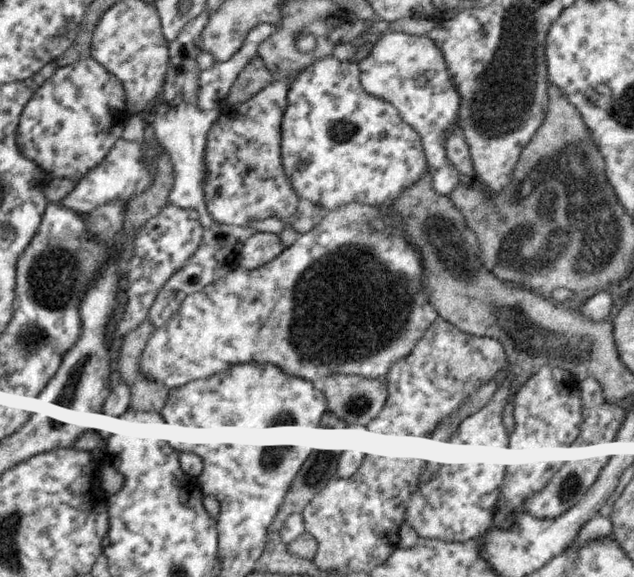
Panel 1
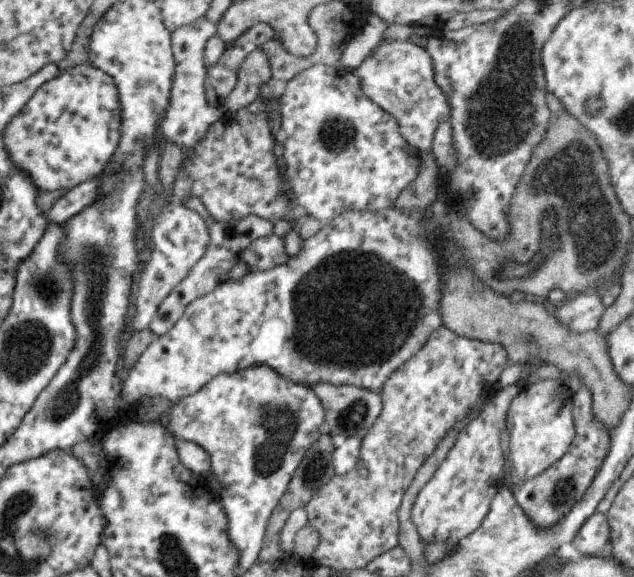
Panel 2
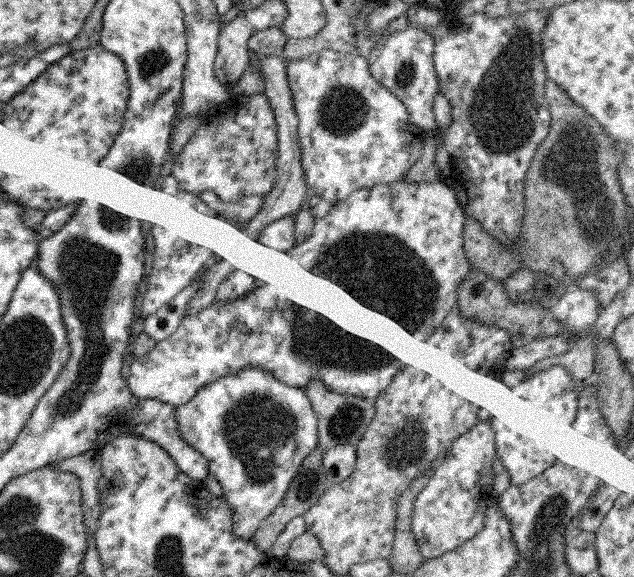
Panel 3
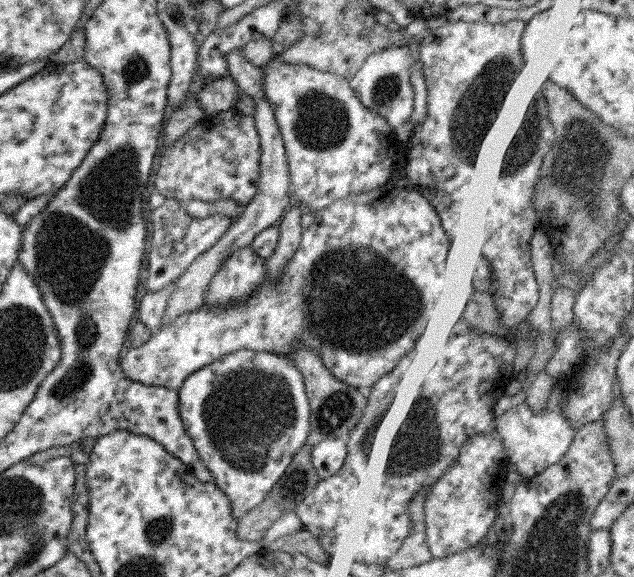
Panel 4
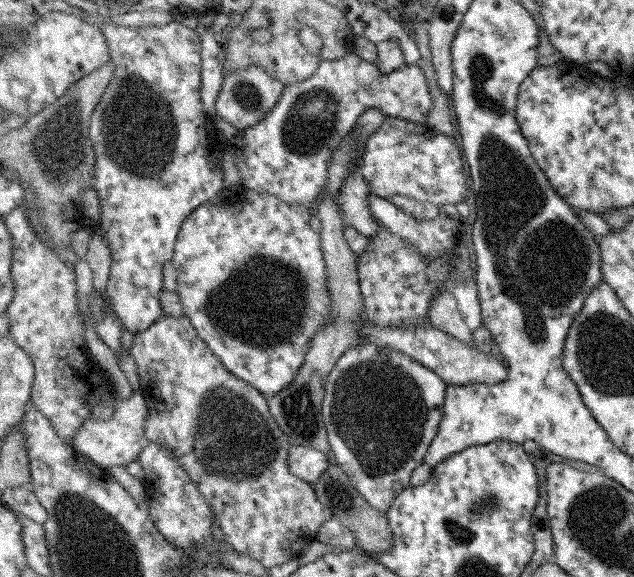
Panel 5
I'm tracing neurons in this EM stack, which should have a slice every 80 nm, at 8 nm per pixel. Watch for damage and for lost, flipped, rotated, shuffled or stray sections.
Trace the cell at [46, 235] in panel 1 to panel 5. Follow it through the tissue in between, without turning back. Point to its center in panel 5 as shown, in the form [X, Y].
[611, 358]

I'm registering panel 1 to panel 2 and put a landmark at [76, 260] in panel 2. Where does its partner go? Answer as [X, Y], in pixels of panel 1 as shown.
[77, 254]

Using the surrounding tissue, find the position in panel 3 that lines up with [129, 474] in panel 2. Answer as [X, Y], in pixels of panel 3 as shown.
[124, 483]

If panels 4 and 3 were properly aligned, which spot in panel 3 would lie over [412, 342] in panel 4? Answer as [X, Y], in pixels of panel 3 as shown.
[426, 334]

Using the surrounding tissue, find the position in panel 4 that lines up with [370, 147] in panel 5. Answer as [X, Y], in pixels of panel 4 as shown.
[256, 144]

